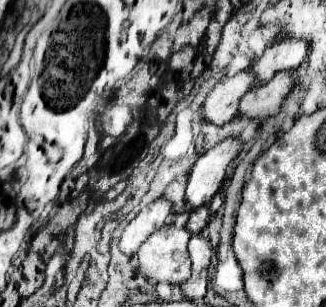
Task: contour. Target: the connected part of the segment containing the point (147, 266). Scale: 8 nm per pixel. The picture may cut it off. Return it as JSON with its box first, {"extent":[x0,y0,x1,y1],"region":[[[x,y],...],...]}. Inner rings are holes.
{"extent":[137,225,191,283],"region":[[[165,225],[157,229],[137,251],[137,271],[151,283],[185,283],[191,275],[191,261],[187,255],[189,237],[185,227],[177,229]]]}

